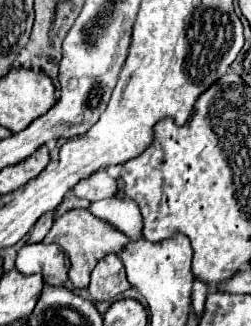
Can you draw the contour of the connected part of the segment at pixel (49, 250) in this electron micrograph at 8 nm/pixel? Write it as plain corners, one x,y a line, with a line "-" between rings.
25,244
17,254
21,274
43,274
47,284
63,284
69,272
69,258
57,244

